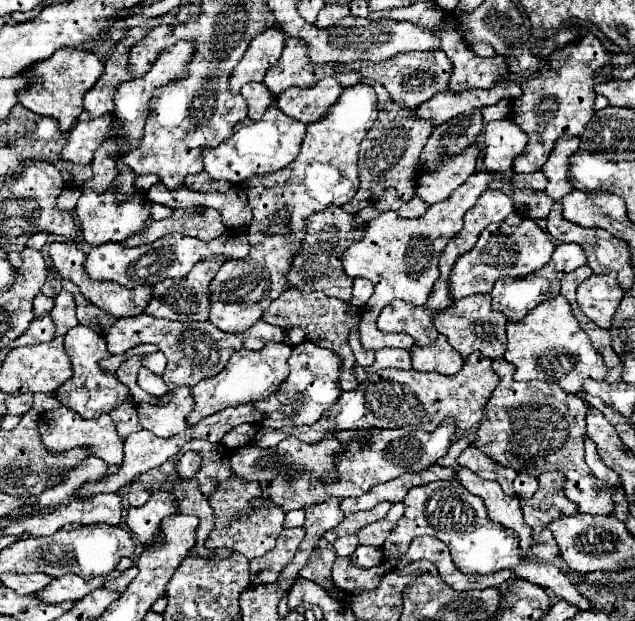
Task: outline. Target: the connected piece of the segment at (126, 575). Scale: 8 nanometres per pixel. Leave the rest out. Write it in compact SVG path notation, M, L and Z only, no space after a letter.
M133 565L133 567L129 567L127 571L123 571L117 579L113 579L113 581L105 581L105 587L109 587L111 591L119 591L119 593L123 593L125 589L127 589L127 585L133 581L133 575L137 573L137 567Z

